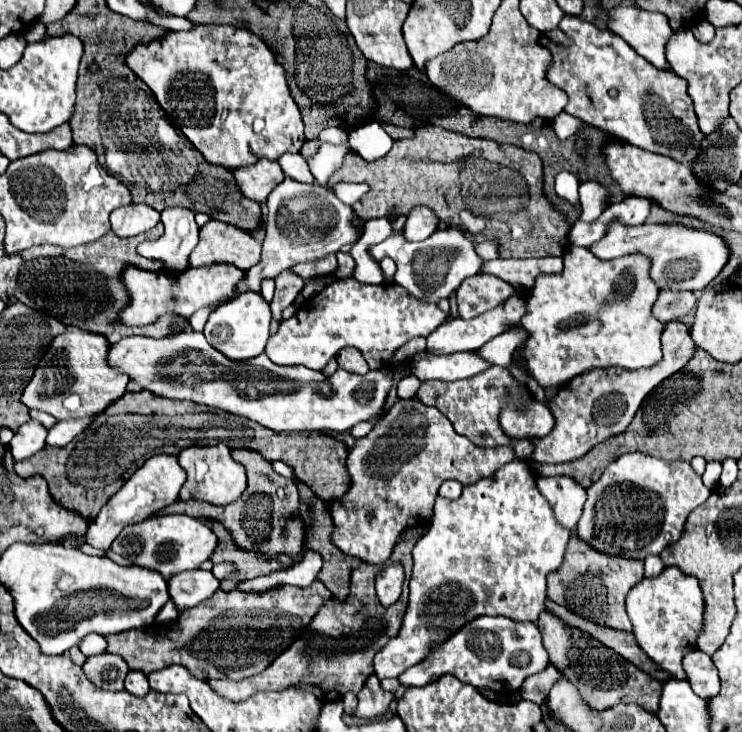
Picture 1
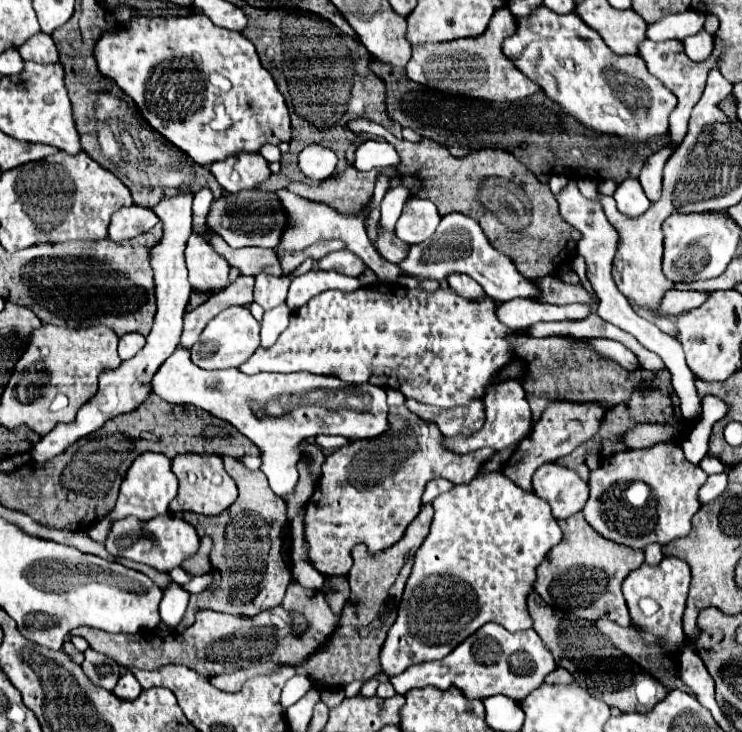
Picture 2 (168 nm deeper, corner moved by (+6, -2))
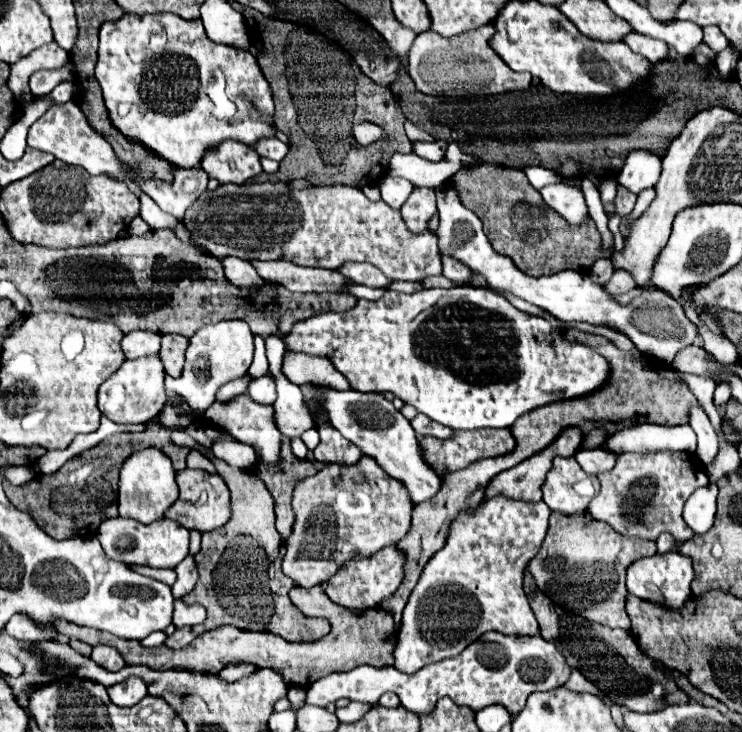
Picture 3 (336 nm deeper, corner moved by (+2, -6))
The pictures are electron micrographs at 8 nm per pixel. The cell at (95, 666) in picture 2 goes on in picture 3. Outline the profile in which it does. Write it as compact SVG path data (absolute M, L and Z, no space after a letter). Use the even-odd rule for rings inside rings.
M106 644L96 646L96 648L92 650L92 660L94 660L96 664L100 664L102 668L112 670L112 672L116 672L116 670L120 670L120 668L126 666L126 662L124 662L124 658L120 656L120 652L118 652L116 648L112 648L112 646L106 646Z

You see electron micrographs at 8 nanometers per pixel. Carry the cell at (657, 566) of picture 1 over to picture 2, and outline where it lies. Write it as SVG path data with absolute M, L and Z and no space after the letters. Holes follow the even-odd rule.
M650 544L648 548L644 548L644 556L646 556L646 562L648 562L650 566L660 564L660 560L664 558L662 552L660 552L660 544Z

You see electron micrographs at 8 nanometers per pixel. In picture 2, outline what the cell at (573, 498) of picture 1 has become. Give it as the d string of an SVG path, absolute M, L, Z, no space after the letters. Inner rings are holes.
M544 464L532 478L534 492L546 500L556 520L570 518L582 510L588 500L588 484L568 468Z

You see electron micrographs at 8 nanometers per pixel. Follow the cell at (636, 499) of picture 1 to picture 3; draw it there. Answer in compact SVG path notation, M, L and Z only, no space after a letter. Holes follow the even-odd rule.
M674 450L654 454L624 452L618 456L616 466L598 478L602 490L588 506L590 514L596 520L608 522L624 536L638 536L646 540L656 540L662 532L670 532L676 540L690 540L694 532L682 518L684 502L696 488L710 482L696 454Z

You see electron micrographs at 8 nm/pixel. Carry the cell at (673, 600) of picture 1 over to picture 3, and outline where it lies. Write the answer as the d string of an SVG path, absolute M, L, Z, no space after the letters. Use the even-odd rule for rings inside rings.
M670 550L666 554L654 554L650 558L640 558L628 566L628 592L642 598L650 600L656 604L664 604L668 608L680 608L688 596L690 596L690 582L694 580L694 570L692 570L692 560L688 556L678 554L676 550Z

